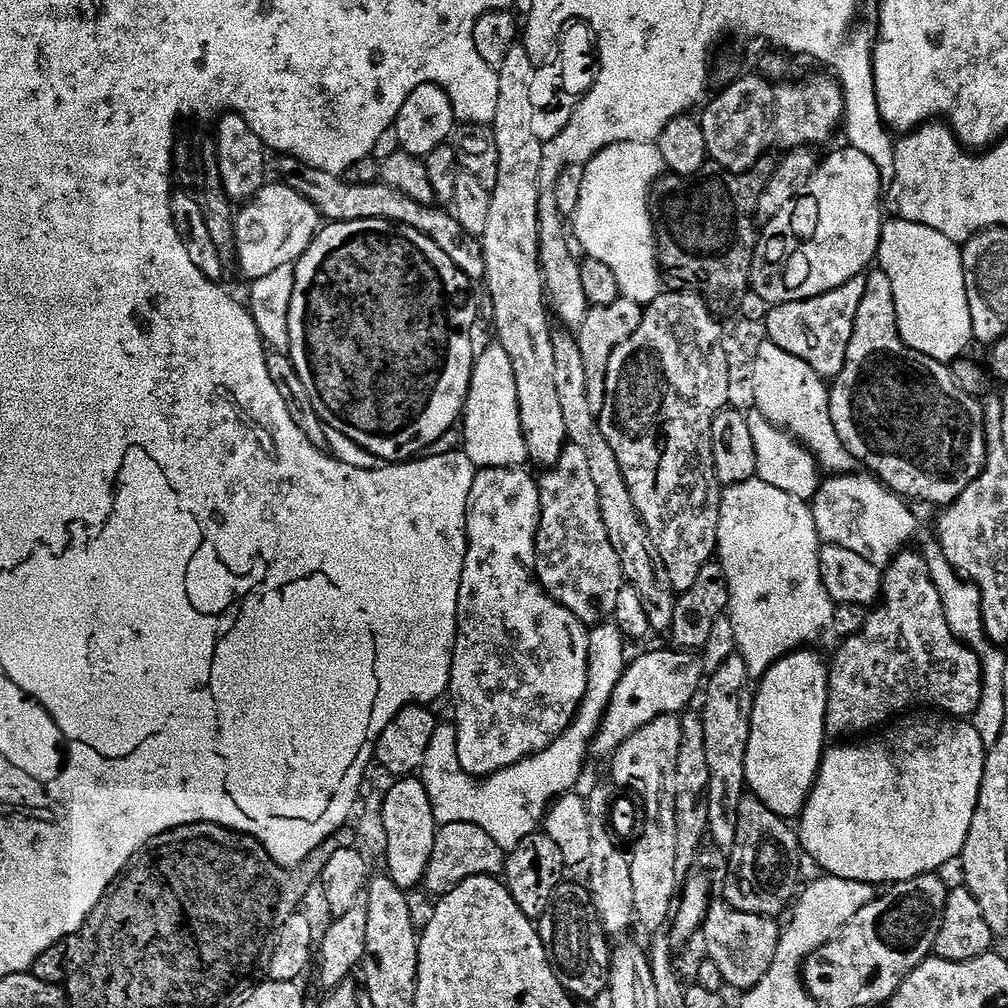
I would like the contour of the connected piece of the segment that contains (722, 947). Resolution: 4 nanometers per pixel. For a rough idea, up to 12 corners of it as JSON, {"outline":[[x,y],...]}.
{"outline":[[726,902],[708,907],[707,959],[724,983],[766,978],[782,928]]}

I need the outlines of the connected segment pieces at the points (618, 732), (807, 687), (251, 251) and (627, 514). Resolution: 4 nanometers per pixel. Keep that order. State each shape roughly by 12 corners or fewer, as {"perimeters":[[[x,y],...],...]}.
{"perimeters":[[[648,652],[624,669],[591,755],[611,757],[642,726],[683,713],[701,657]],[[783,656],[752,698],[744,783],[799,817],[826,751],[828,670]],[[265,183],[236,212],[248,282],[295,265],[322,227],[315,204]],[[553,331],[568,443],[584,451],[602,522],[651,631],[671,633],[678,593],[590,410],[586,362]]]}

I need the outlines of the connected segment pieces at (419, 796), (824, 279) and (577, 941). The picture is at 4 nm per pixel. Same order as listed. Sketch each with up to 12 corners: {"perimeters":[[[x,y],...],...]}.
{"perimeters":[[[420,778],[384,796],[386,875],[423,885],[438,825]],[[842,146],[759,233],[765,305],[826,294],[880,251],[877,166]],[[561,883],[538,927],[569,996],[608,991],[610,937],[583,883]]]}

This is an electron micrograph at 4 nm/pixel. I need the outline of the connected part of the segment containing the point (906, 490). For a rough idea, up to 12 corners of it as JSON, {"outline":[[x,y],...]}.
{"outline":[[867,273],[830,418],[892,492],[954,503],[988,457],[984,405],[906,346]]}

